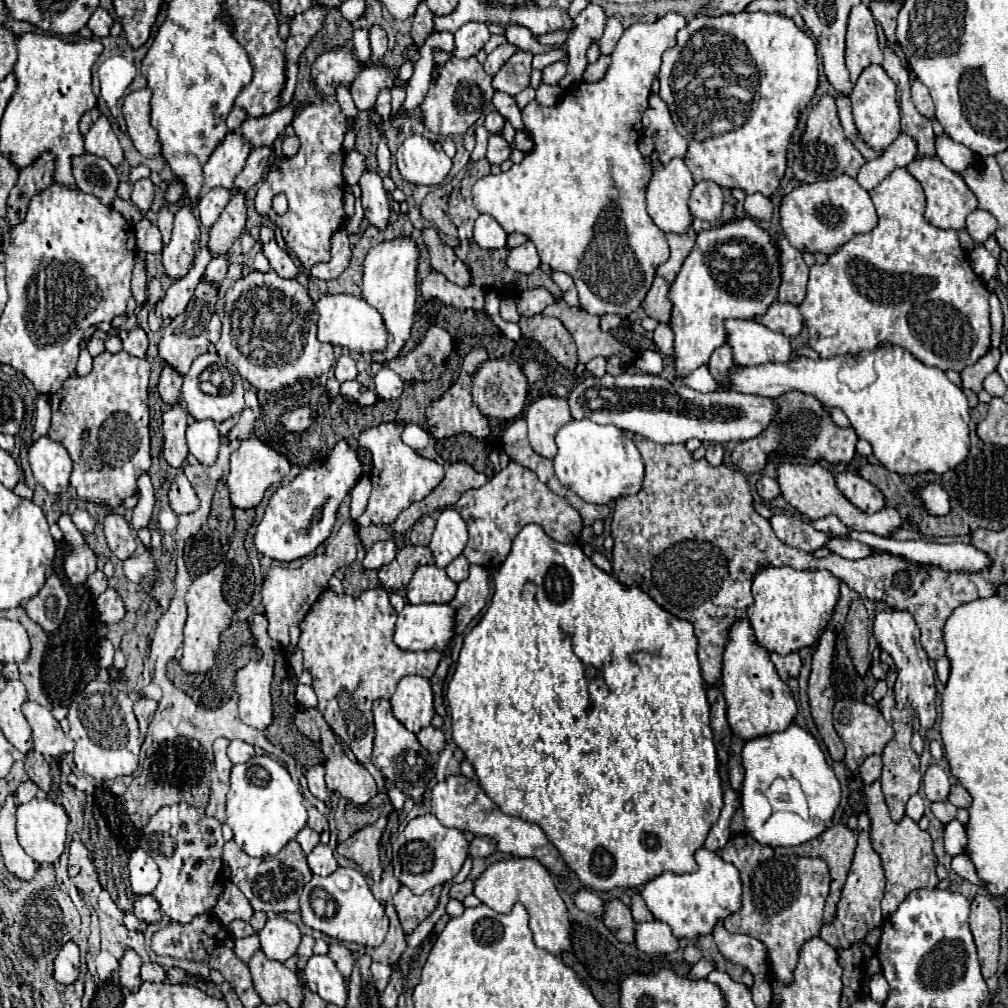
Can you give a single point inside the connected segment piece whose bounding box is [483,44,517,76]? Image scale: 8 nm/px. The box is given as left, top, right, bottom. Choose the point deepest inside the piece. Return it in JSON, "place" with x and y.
{"place":[499,56]}

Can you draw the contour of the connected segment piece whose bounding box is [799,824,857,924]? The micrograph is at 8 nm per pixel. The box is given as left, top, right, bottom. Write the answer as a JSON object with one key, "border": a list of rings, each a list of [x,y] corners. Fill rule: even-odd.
{"border":[[[843,824],[831,826],[821,836],[799,846],[799,856],[821,858],[829,866],[831,881],[829,896],[827,896],[827,902],[825,902],[825,914],[823,914],[825,924],[831,924],[833,918],[835,918],[837,902],[839,902],[839,896],[841,896],[841,888],[845,884],[847,872],[851,868],[855,846],[857,846],[855,832],[849,830]]]}

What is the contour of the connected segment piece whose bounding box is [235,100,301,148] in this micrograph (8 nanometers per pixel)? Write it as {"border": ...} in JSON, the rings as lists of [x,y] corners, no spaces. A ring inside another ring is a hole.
{"border":[[[291,100],[287,106],[281,106],[279,110],[275,110],[273,114],[267,116],[259,116],[259,118],[247,118],[239,130],[239,134],[243,134],[243,138],[253,146],[273,146],[275,138],[283,132],[285,126],[289,126],[295,118],[295,114],[299,112],[299,102]]]}

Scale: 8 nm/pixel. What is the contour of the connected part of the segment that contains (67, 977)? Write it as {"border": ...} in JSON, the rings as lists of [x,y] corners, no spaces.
{"border":[[[67,942],[55,958],[55,980],[59,984],[73,984],[79,976],[79,948],[75,942]]]}

